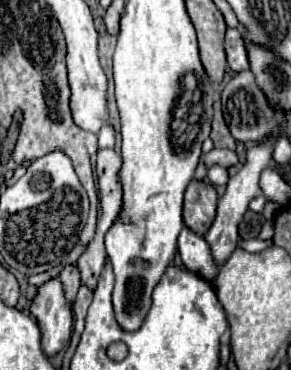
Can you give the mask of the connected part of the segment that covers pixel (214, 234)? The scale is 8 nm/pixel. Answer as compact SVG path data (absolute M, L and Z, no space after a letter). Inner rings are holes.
M275 140L249 146L249 148L247 148L247 162L243 164L241 170L237 170L237 172L229 178L227 190L225 190L225 194L219 198L219 204L217 204L217 218L213 220L209 232L205 234L205 242L209 244L213 262L215 262L217 266L219 266L219 264L225 264L225 260L227 260L227 258L233 254L233 250L237 248L237 240L239 240L237 226L239 226L239 222L243 220L243 214L247 212L249 200L261 194L261 188L259 188L259 174L261 174L263 168L271 166L273 146L275 146Z

